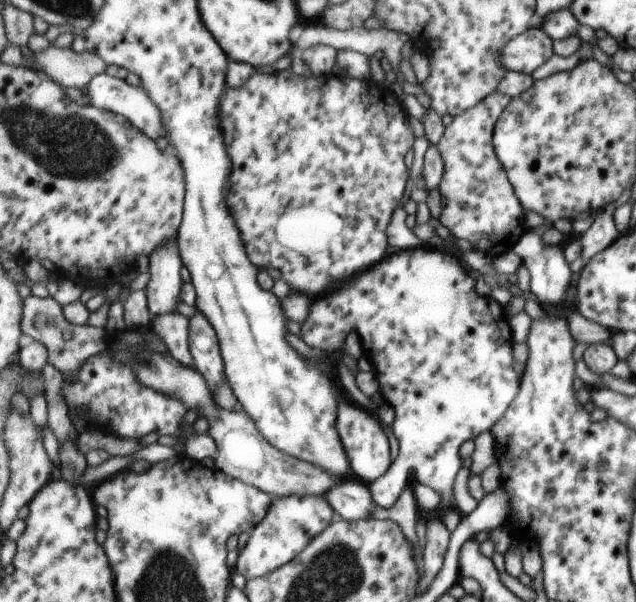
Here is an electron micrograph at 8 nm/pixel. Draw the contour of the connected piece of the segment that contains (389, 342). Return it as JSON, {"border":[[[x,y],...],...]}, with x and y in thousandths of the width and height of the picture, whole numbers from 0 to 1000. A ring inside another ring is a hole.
{"border":[[[668,405],[664,410],[613,420],[604,432],[588,440],[586,445],[544,465],[535,477],[528,477],[527,482],[516,485],[509,492],[491,495],[484,527],[472,550],[472,560],[476,566],[483,573],[487,573],[487,576],[494,576],[494,580],[500,576],[503,583],[525,586],[525,583],[531,583],[531,573],[535,573],[531,563],[538,563],[539,566],[539,560],[549,550],[557,550],[566,560],[571,590],[585,603],[585,610],[590,613],[590,625],[594,620],[594,636],[597,650],[604,656],[604,666],[610,663],[619,673],[619,679],[623,679],[623,696],[619,696],[616,714],[627,734],[626,759],[604,791],[579,806],[590,836],[597,842],[607,846],[619,842],[629,829],[632,817],[640,811],[642,796],[653,784],[653,792],[660,802],[690,819],[693,826],[692,844],[697,844],[700,850],[711,846],[717,847],[714,837],[714,799],[717,799],[717,789],[726,779],[726,761],[722,754],[723,744],[734,733],[747,731],[756,719],[774,716],[783,698],[800,683],[802,673],[807,671],[808,663],[811,663],[818,650],[814,643],[819,643],[822,625],[814,623],[811,613],[808,613],[808,580],[805,580],[805,570],[810,570],[810,563],[805,563],[807,550],[802,550],[799,530],[780,533],[780,527],[774,523],[774,513],[770,513],[770,500],[750,485],[750,465],[726,444],[726,437],[714,424],[690,417],[689,412]]]}

